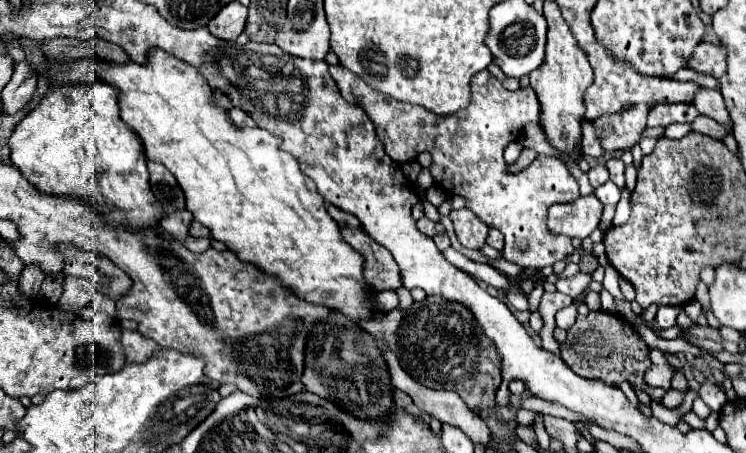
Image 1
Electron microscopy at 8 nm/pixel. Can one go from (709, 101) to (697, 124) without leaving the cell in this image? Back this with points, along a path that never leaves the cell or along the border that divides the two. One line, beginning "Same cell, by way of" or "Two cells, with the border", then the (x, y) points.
Two cells, with the border (699, 114), (715, 119), (716, 121), (718, 121), (718, 123), (725, 125), (730, 130)

